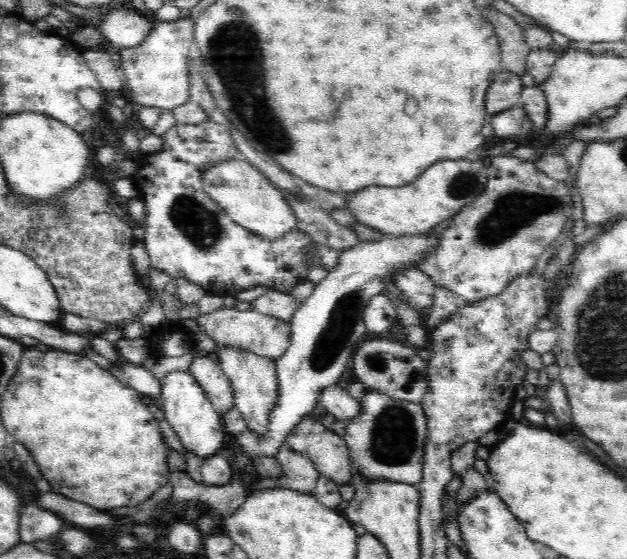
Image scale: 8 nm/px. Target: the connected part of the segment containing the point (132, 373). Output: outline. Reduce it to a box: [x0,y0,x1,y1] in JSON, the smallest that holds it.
[107,361,161,399]

